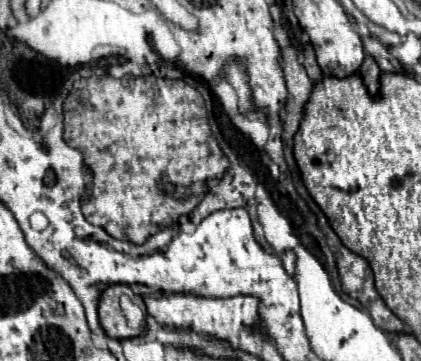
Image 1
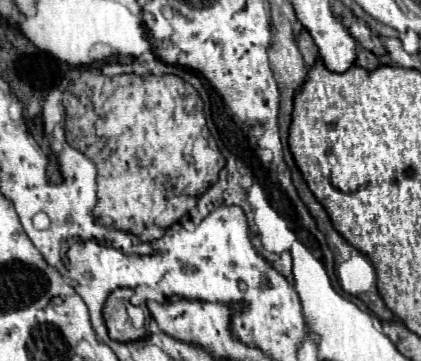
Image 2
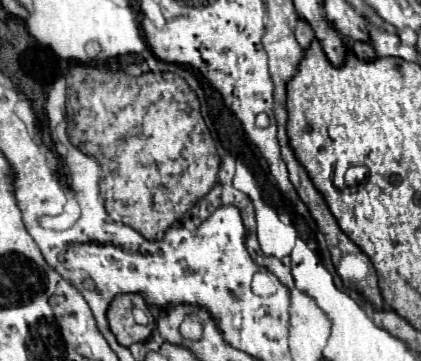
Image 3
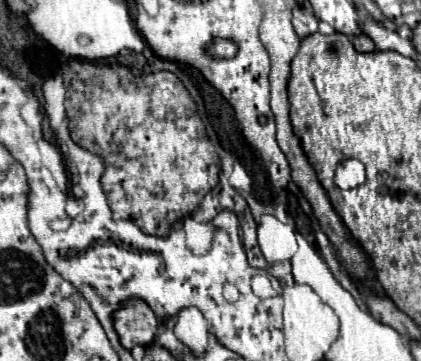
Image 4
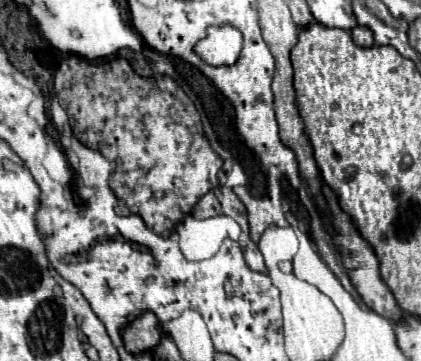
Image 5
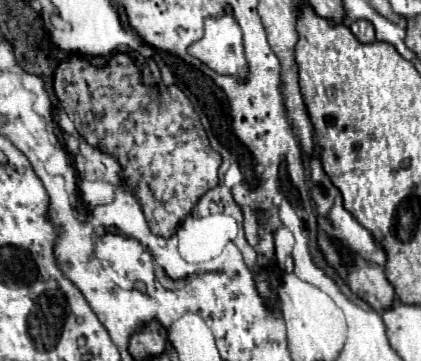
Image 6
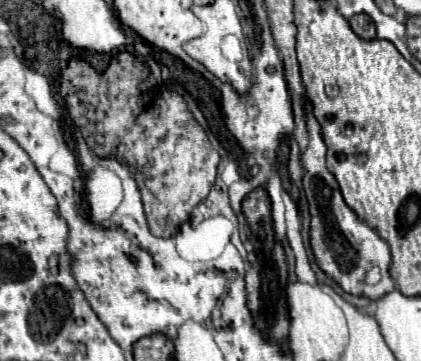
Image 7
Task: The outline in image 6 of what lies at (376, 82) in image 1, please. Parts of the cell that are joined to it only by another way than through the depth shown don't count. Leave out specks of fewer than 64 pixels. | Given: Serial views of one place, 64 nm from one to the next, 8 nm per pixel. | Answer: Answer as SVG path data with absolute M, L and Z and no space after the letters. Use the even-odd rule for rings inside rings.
M356 20L356 22L352 22L352 24L350 24L350 30L352 30L352 34L358 38L358 42L370 44L370 42L376 40L376 38L374 38L374 28L372 28L372 24L368 24L366 20Z

